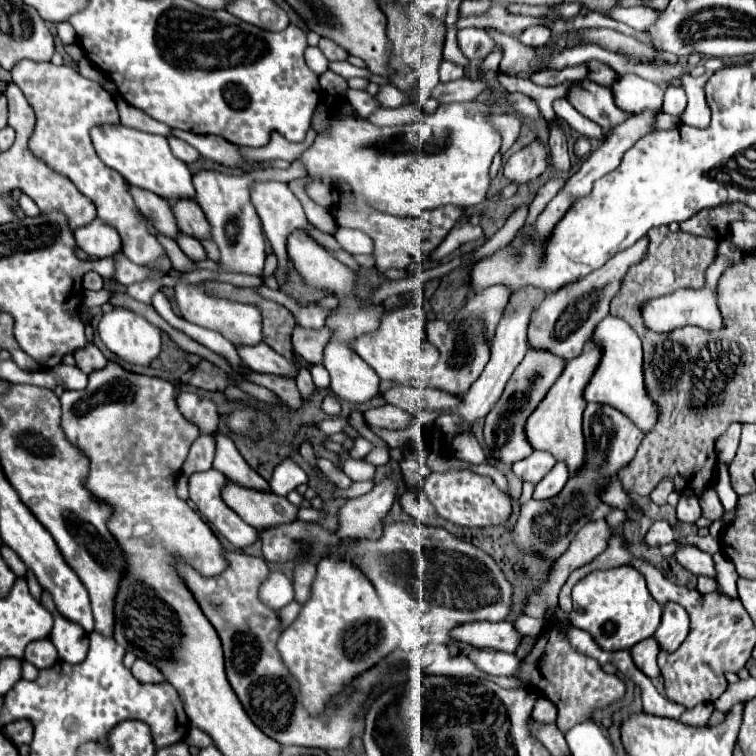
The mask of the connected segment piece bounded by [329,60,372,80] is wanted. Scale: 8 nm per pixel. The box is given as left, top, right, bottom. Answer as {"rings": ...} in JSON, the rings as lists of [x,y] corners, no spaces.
{"rings":[[[334,61],[329,63],[329,69],[342,76],[346,80],[350,78],[368,78],[372,73],[366,68],[358,68],[348,61]]]}

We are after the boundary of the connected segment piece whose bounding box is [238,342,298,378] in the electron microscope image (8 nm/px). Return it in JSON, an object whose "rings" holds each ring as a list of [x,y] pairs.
{"rings":[[[264,342],[254,348],[238,348],[238,354],[248,364],[248,368],[252,368],[254,372],[274,374],[274,376],[284,376],[284,378],[298,376],[298,366],[292,360],[286,360],[284,356],[274,352]]]}

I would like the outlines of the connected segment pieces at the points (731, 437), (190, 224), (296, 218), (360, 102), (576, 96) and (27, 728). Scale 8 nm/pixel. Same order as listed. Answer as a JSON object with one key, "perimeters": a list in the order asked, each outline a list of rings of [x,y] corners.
{"perimeters":[[[[734,422],[728,426],[728,430],[716,440],[716,454],[722,462],[730,464],[732,456],[736,454],[738,448],[738,440],[740,440],[740,424]]],[[[194,200],[174,202],[172,204],[172,214],[176,218],[176,224],[178,224],[180,232],[184,232],[188,236],[194,236],[198,240],[200,240],[200,236],[210,238],[208,236],[208,220]]],[[[268,180],[268,182],[256,182],[252,184],[250,188],[250,198],[252,198],[252,204],[262,220],[262,226],[264,226],[264,234],[266,238],[270,240],[272,250],[276,254],[278,260],[278,268],[284,270],[287,273],[287,252],[286,252],[286,240],[288,236],[292,234],[292,230],[300,230],[300,228],[308,228],[312,230],[314,226],[308,222],[304,210],[302,210],[302,204],[300,200],[292,194],[290,188],[286,188],[286,184],[282,182],[276,182],[276,180]]],[[[348,88],[346,90],[346,100],[352,104],[352,108],[356,110],[356,114],[360,118],[368,118],[374,110],[378,110],[378,106],[374,104],[374,98],[368,92],[364,92],[364,90]]],[[[582,80],[578,84],[572,84],[566,92],[568,102],[586,118],[602,126],[606,132],[614,126],[622,124],[630,114],[620,112],[612,100],[612,90],[606,86],[592,84],[590,80]]],[[[16,720],[8,726],[4,726],[2,732],[4,732],[4,736],[8,736],[8,740],[12,740],[16,746],[20,746],[20,744],[30,744],[32,742],[34,728],[32,728],[30,720]]]]}

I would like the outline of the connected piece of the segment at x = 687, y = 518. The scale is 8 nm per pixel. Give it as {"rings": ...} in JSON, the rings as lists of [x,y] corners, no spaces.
{"rings":[[[682,494],[678,500],[678,506],[676,506],[676,516],[680,522],[696,522],[702,516],[698,496]]]}

